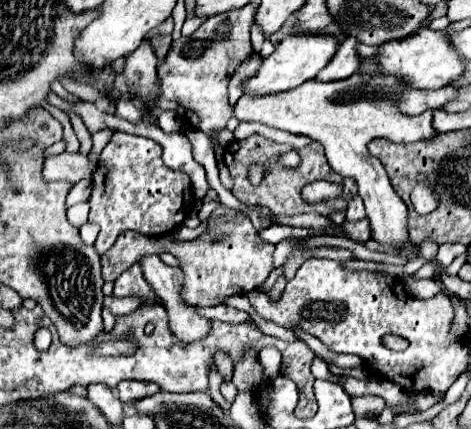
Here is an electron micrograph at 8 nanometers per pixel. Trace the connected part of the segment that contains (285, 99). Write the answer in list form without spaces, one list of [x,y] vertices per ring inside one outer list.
[[[354,73],[342,81],[332,83],[306,81],[288,93],[276,93],[272,97],[240,97],[234,107],[234,115],[238,121],[258,121],[288,133],[306,135],[322,143],[330,167],[344,177],[356,179],[358,193],[366,205],[366,215],[372,219],[372,239],[392,245],[400,251],[402,257],[414,259],[416,245],[408,239],[406,231],[408,209],[392,189],[382,163],[372,159],[368,153],[368,141],[378,137],[408,144],[430,141],[438,135],[432,127],[432,111],[408,117],[392,109],[392,93],[400,93],[402,89],[404,87],[396,85],[392,77],[364,77],[362,73]]]

